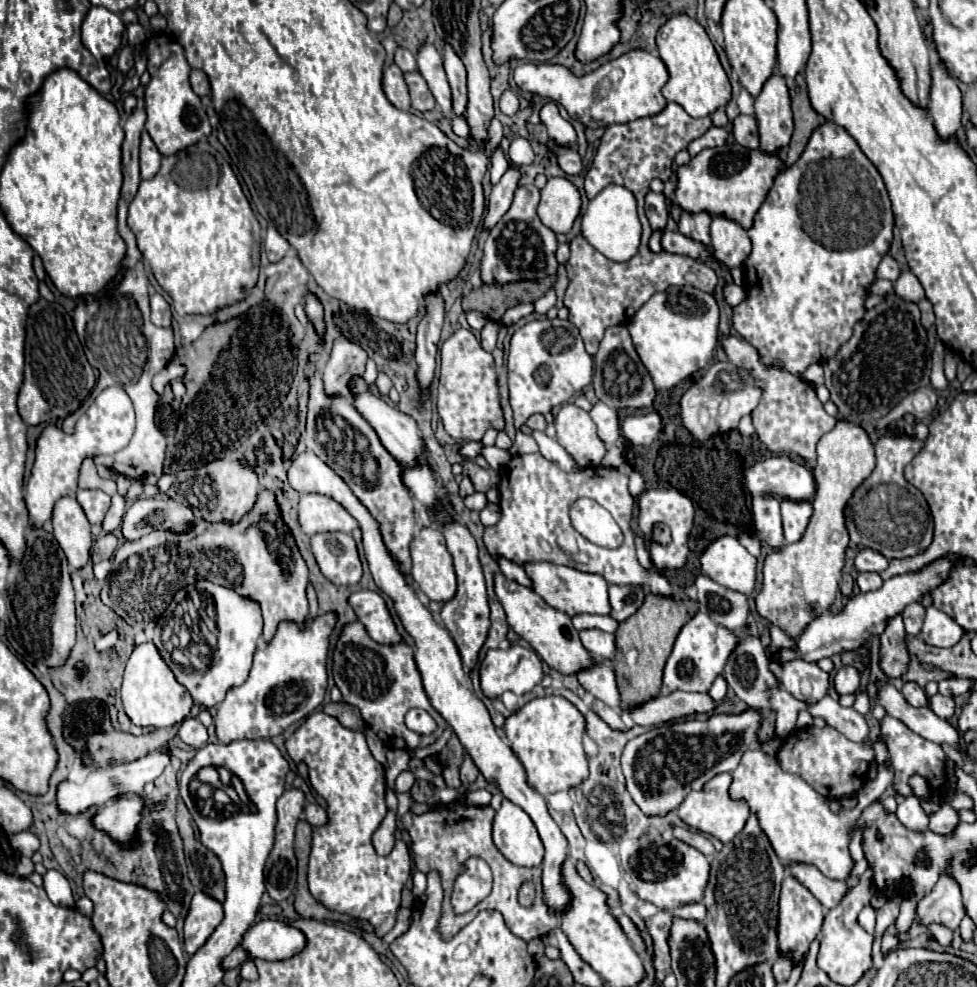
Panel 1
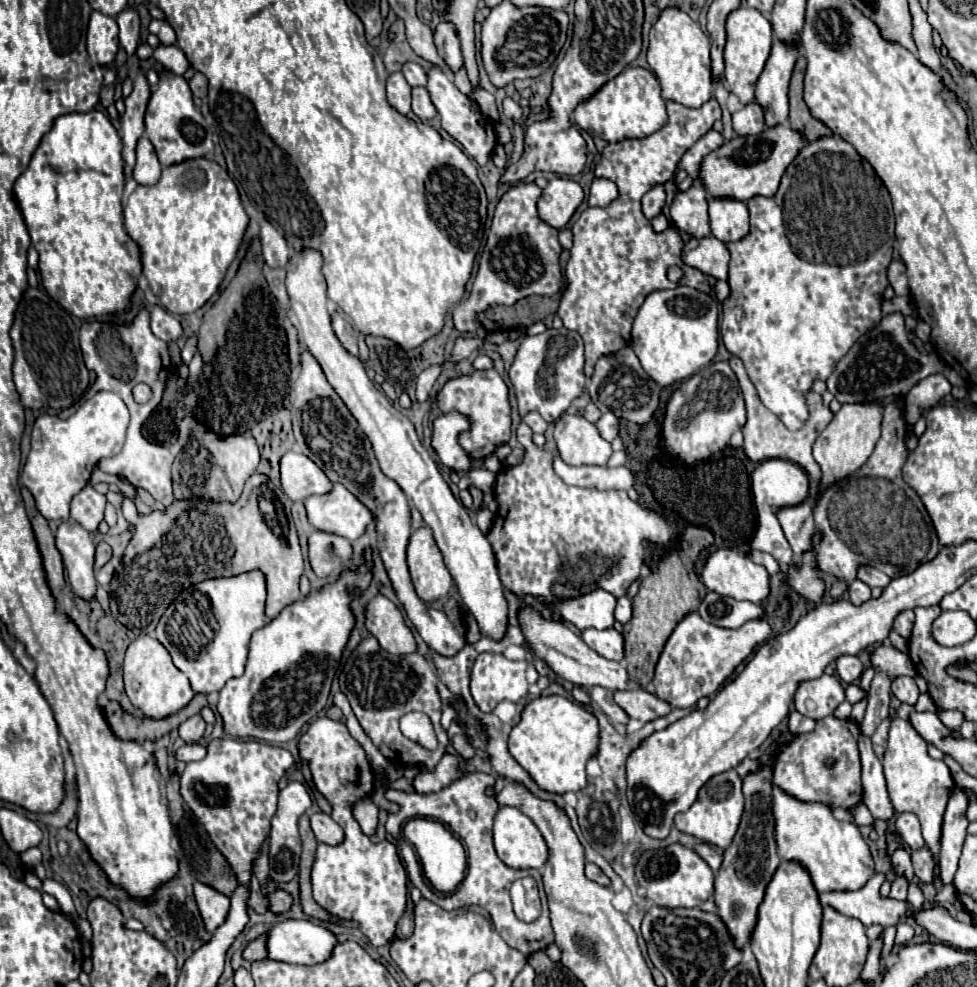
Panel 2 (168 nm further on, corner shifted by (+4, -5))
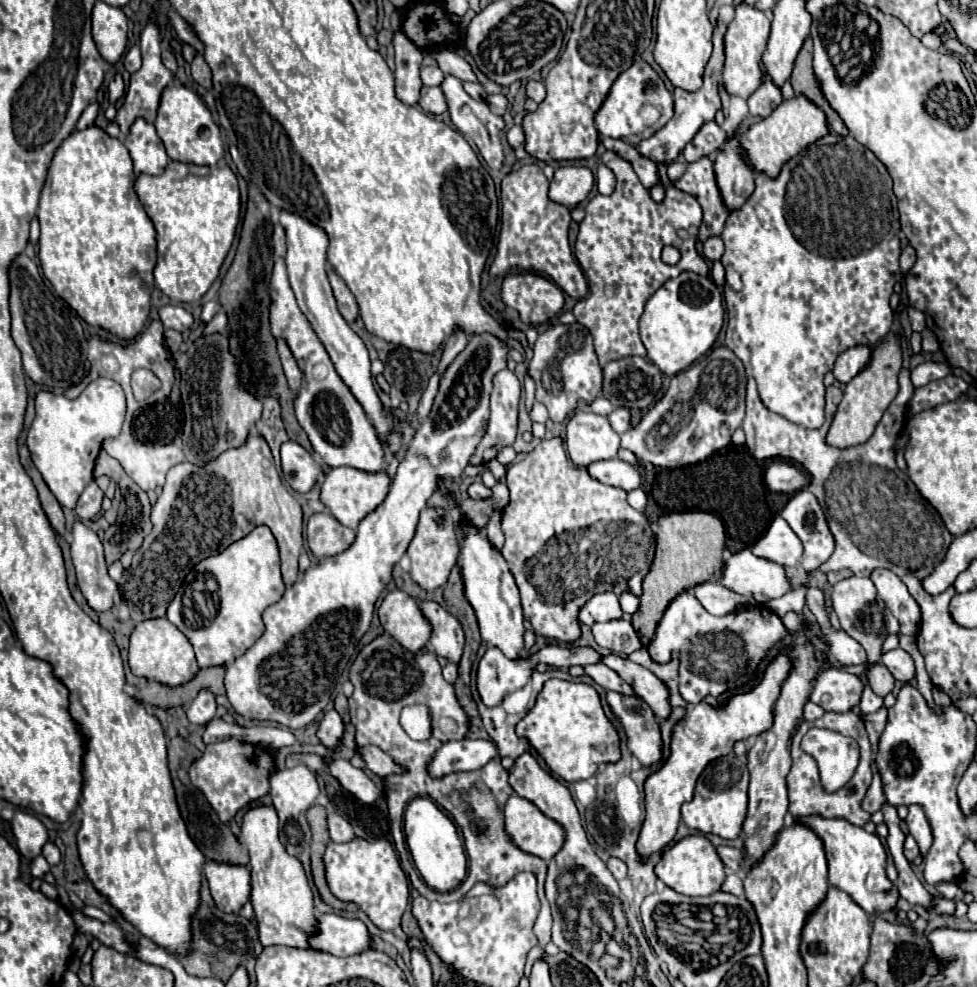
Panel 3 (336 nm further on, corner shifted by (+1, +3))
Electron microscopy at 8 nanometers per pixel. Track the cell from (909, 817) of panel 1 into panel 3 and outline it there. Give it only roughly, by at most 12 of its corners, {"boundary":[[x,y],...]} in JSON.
{"boundary":[[909,806],[907,828],[927,856],[933,836],[921,806]]}

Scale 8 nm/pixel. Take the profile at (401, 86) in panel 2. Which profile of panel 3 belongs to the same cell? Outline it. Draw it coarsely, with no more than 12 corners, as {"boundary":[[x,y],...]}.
{"boundary":[[395,10],[395,94],[413,106],[419,100],[423,60],[399,28]]}

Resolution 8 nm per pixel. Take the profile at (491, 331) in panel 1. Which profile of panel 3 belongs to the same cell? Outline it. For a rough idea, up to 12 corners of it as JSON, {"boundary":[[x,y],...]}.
{"boundary":[[469,338],[387,498],[263,612],[225,672],[245,720],[305,728],[489,420],[505,342]]}

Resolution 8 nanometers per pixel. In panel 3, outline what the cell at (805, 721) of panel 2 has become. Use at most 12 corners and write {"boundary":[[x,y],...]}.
{"boundary":[[807,702],[803,718],[813,722],[825,714],[821,706]]}

